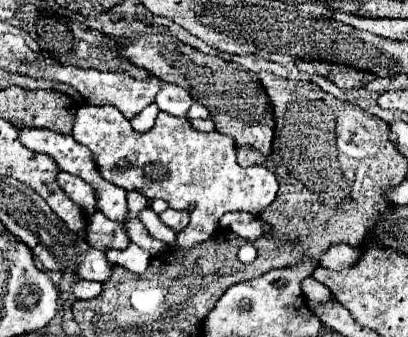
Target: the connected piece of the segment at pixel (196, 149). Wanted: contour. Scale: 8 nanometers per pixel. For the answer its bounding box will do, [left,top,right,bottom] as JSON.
[72,104,279,250]

